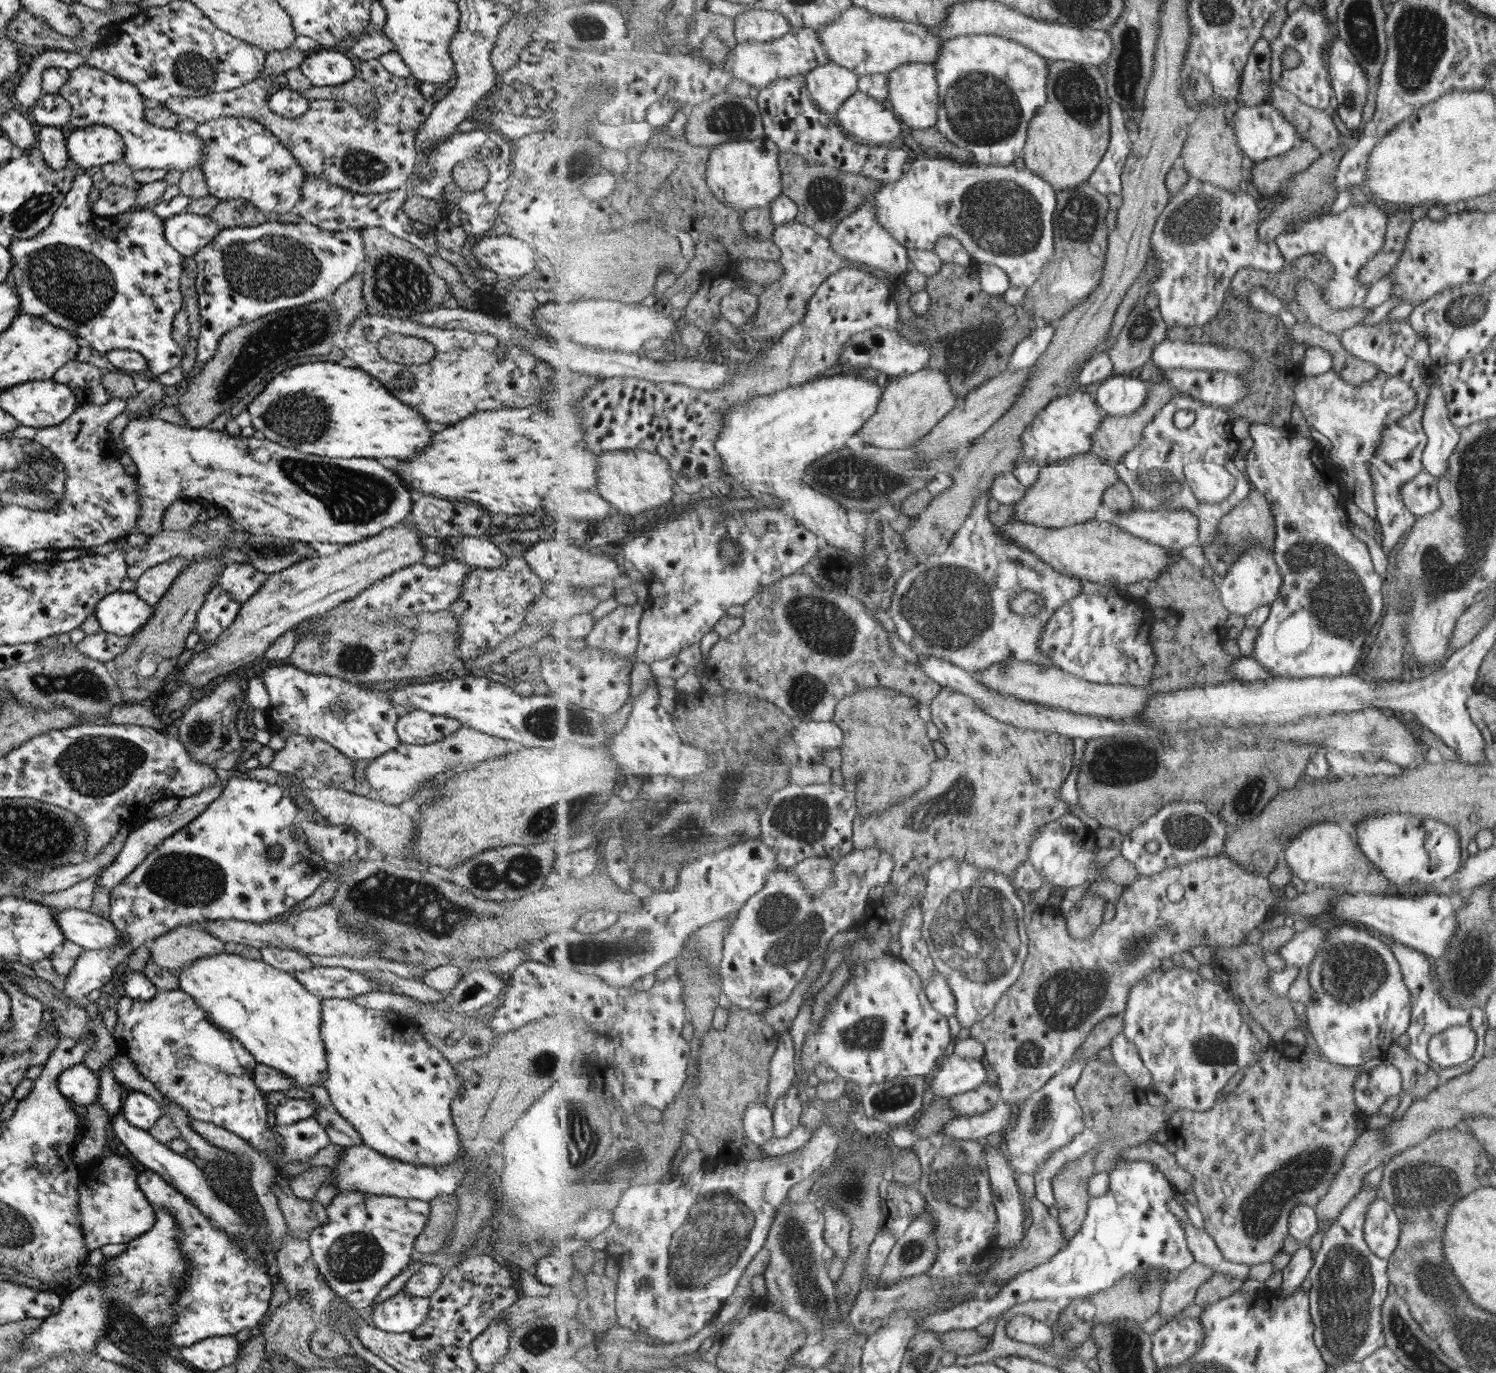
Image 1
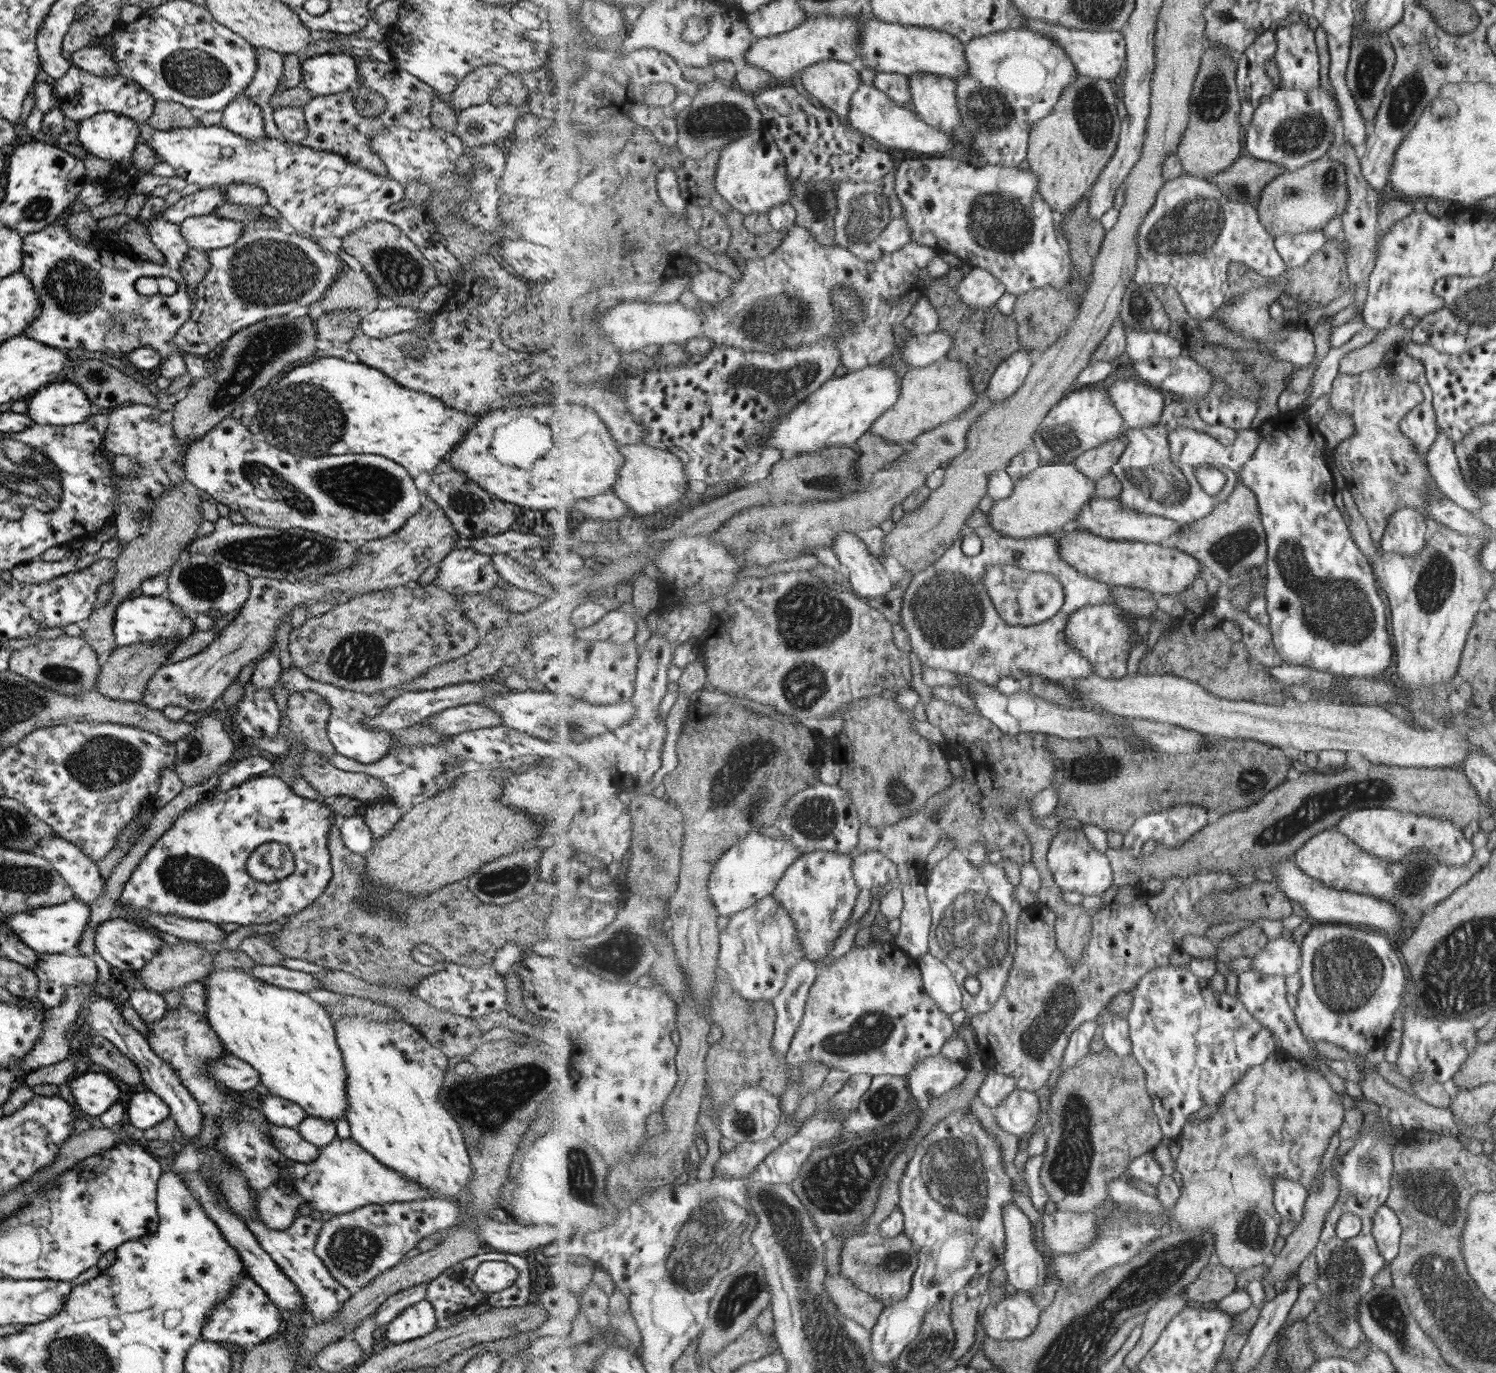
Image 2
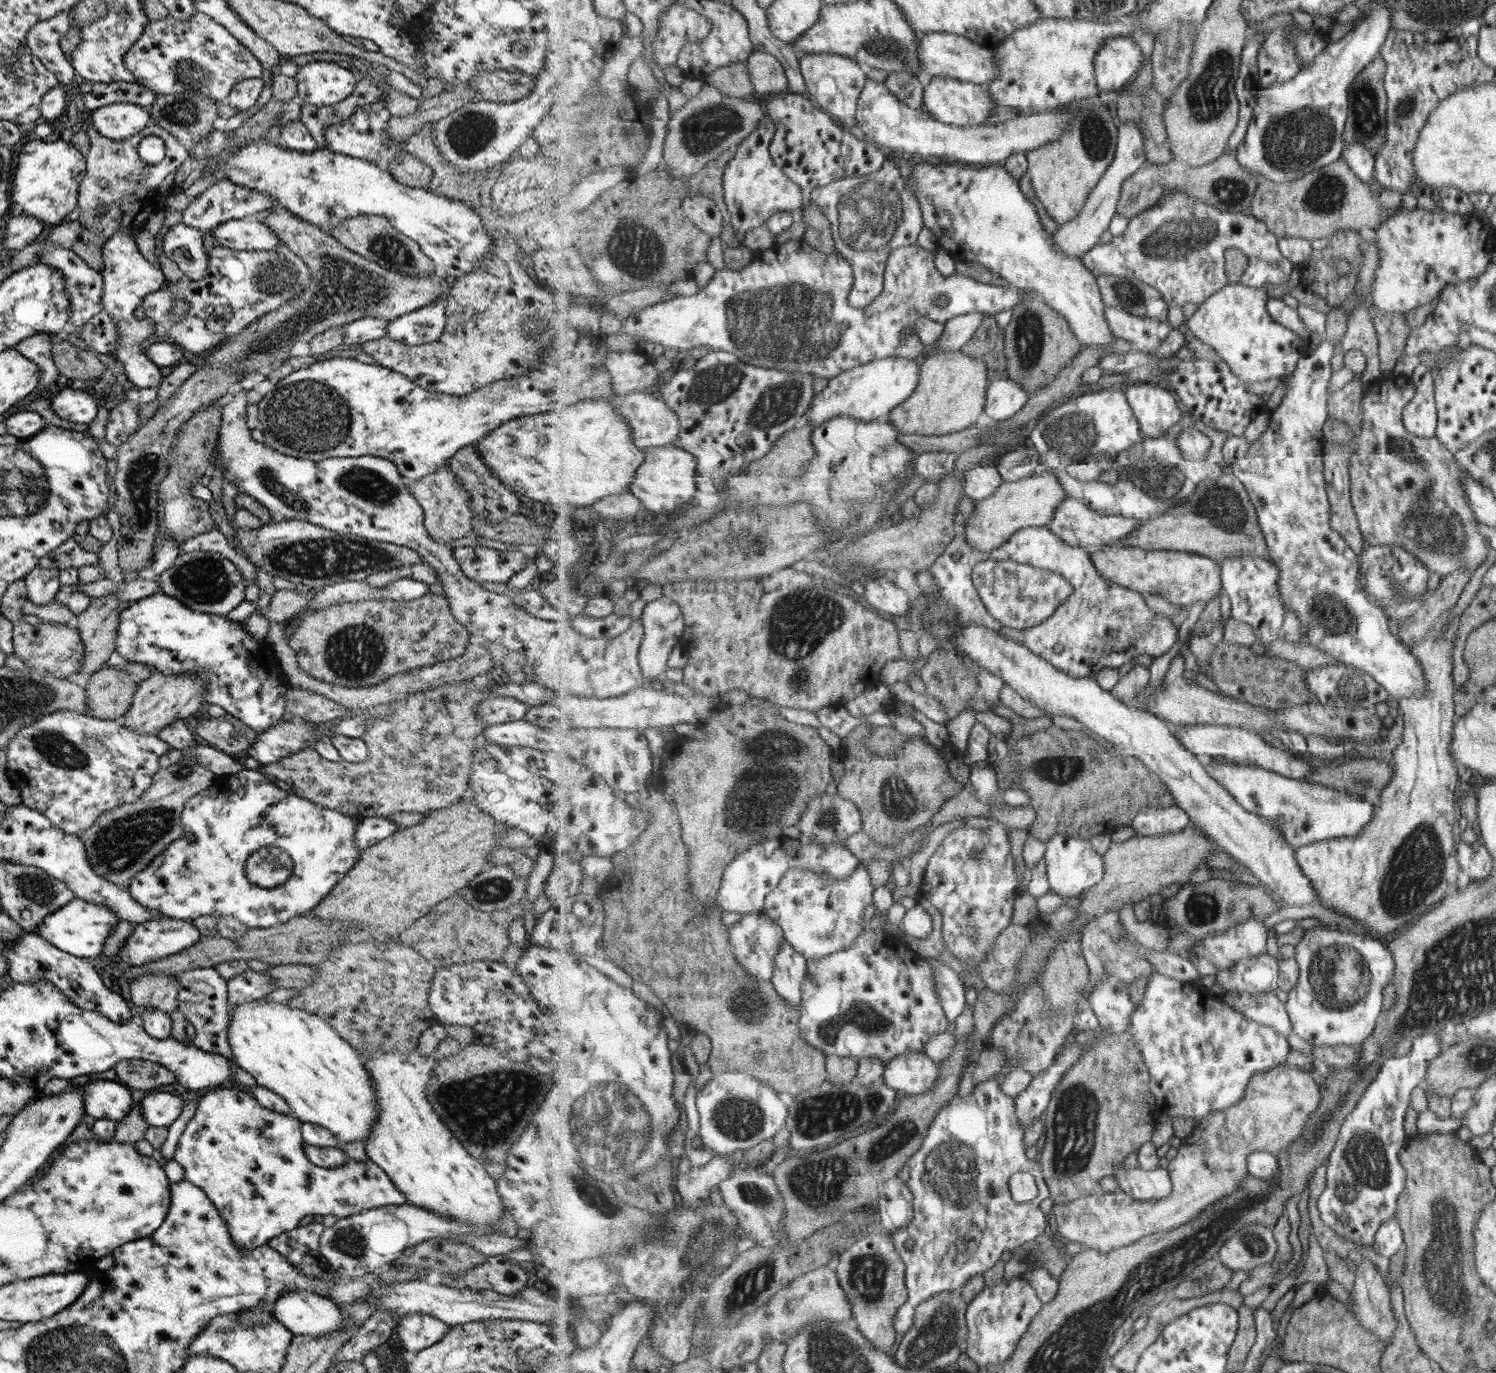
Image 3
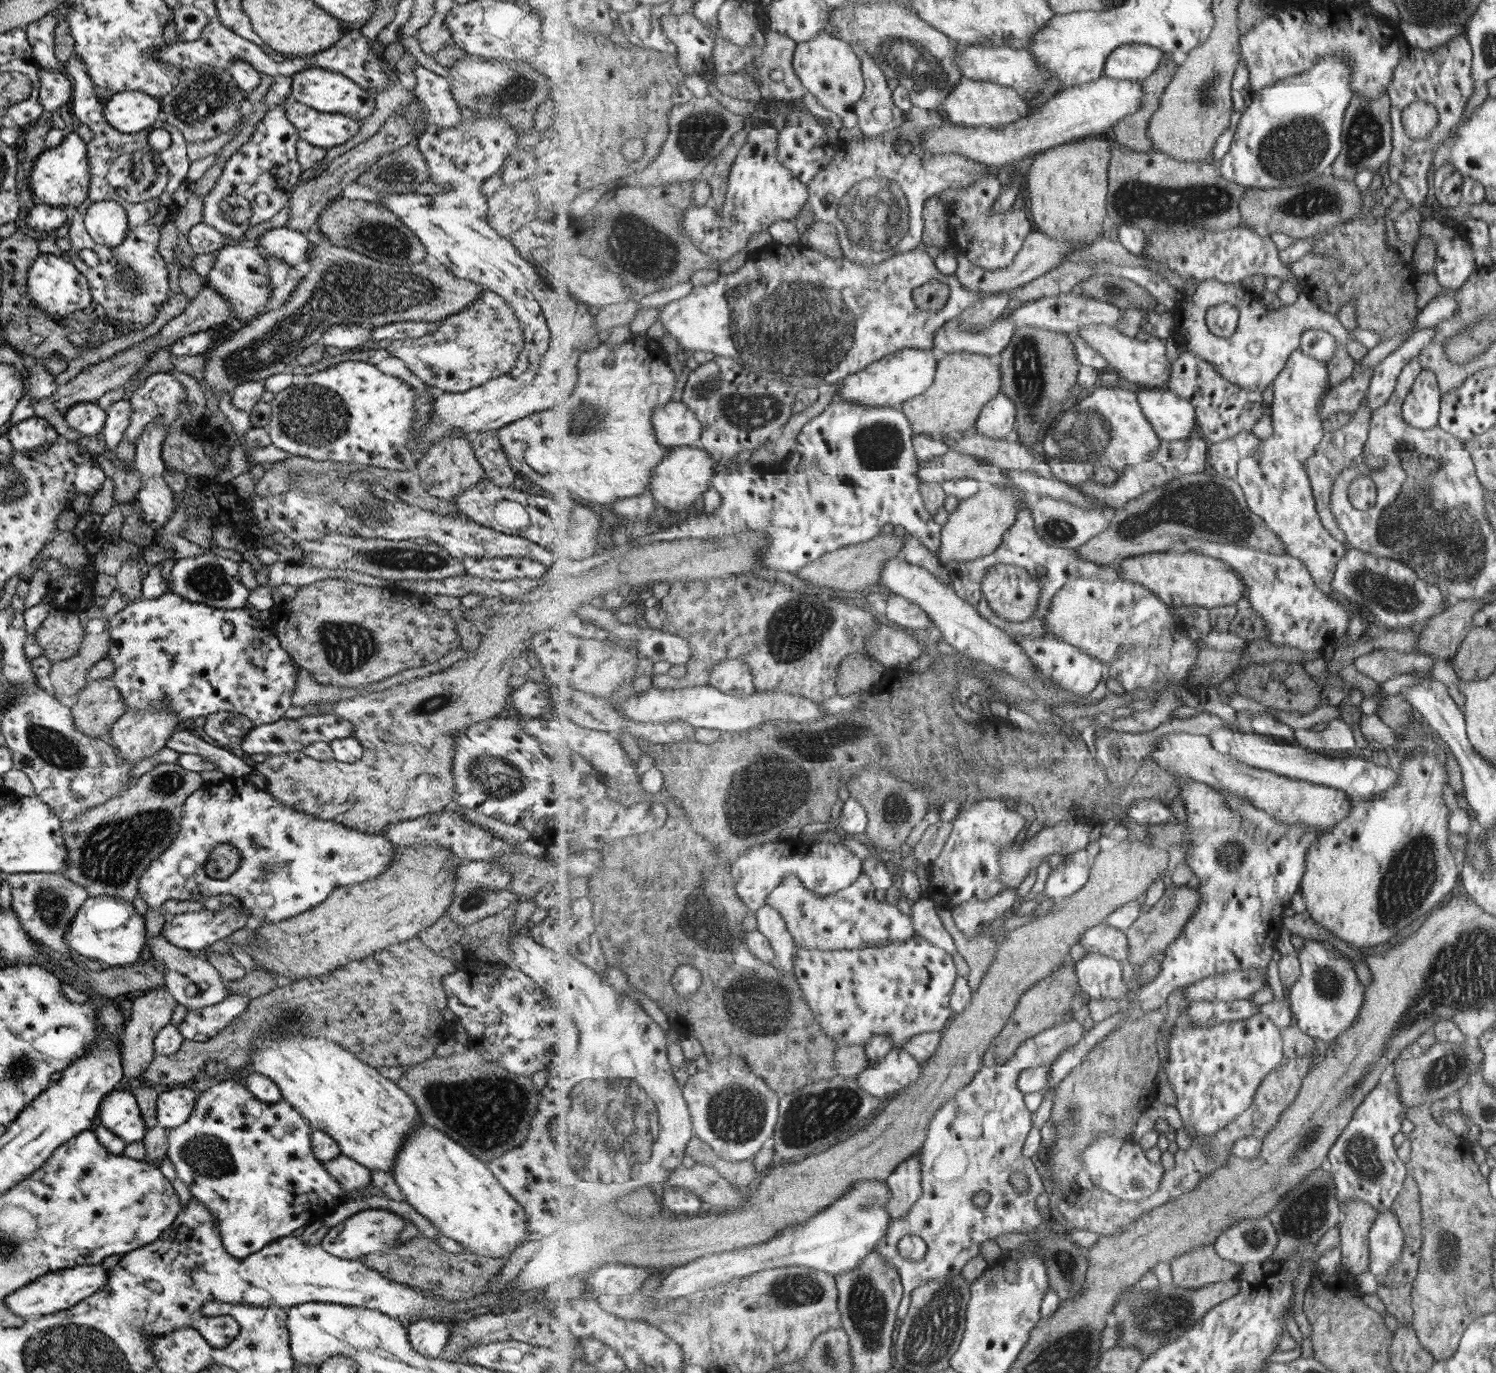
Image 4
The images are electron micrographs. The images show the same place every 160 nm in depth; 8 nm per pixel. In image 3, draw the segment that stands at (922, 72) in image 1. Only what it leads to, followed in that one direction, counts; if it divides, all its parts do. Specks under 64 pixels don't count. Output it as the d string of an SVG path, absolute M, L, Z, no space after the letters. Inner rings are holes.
M941 76L925 82L924 105L934 118L945 124L969 127L985 122L995 110L996 102L992 100L992 93L985 85Z

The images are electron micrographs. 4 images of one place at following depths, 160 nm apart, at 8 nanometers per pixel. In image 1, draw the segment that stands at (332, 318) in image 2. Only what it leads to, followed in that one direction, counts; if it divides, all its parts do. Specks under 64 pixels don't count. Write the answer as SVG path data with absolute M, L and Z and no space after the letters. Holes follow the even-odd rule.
M353 273L345 282L342 282L329 296L330 303L337 313L340 323L348 324L355 317L357 319L366 311L366 304L361 296L362 280Z

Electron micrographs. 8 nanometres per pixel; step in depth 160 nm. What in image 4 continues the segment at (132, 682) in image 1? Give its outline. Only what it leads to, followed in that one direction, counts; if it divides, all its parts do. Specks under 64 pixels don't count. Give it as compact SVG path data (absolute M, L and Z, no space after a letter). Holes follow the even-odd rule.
M108 677L89 680L70 708L74 725L87 737L109 736L112 724L127 710L115 683Z

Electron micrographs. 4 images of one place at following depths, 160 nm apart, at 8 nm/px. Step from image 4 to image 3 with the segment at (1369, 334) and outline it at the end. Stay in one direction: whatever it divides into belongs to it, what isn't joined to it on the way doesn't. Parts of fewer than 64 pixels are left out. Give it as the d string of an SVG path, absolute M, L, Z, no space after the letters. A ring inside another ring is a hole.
M1231 283L1201 304L1186 326L1197 339L1212 346L1241 381L1280 381L1297 371L1299 361L1309 353L1309 346L1300 332L1268 317L1271 299L1267 288Z

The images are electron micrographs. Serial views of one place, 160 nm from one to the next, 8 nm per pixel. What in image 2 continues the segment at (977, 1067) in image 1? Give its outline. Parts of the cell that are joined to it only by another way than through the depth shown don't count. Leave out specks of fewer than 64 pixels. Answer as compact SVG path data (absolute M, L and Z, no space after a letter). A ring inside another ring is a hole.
M939 1053L917 1063L906 1078L914 1100L926 1103L961 1086L970 1070L964 1062L953 1061Z

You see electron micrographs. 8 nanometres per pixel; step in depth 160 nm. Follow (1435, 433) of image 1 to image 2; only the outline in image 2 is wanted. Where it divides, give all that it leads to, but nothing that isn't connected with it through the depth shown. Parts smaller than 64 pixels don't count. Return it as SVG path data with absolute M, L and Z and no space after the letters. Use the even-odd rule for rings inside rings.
M1441 428L1436 429L1437 438L1425 456L1426 467L1438 489L1451 502L1467 511L1477 512L1480 500L1465 484L1457 463L1454 446Z

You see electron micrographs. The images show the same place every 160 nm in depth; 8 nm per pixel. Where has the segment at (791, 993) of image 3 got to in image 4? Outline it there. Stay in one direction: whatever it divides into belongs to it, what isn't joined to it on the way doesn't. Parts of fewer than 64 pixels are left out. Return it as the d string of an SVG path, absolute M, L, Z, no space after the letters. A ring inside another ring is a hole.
M769 904L756 912L758 930L771 942L776 954L773 965L783 972L795 972L796 943L789 933L784 916Z

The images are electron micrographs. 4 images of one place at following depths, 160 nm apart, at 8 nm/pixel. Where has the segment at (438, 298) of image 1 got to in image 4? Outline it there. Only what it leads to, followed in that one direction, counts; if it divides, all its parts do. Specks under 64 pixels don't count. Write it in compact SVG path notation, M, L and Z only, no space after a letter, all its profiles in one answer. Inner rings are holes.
M341 195L336 196L320 211L315 223L331 244L354 250L374 261L411 265L427 256L419 239L378 201L350 200Z

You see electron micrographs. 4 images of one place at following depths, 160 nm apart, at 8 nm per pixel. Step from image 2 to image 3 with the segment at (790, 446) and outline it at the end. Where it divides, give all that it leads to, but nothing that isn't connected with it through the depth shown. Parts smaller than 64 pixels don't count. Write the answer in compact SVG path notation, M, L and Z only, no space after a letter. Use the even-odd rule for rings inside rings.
M903 356L875 359L872 363L852 368L831 379L829 385L817 394L812 402L810 420L813 428L841 416L865 422L887 418L920 387L922 360L923 358L915 359Z

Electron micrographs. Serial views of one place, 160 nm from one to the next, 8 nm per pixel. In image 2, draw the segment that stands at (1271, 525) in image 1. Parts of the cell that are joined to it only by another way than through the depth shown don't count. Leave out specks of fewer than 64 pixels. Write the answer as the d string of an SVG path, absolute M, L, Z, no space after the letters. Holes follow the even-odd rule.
M1243 482L1236 484L1228 499L1213 508L1211 515L1193 524L1183 525L1177 540L1170 545L1197 557L1209 574L1228 583L1237 576L1246 576L1252 567L1268 562L1268 536L1257 495Z

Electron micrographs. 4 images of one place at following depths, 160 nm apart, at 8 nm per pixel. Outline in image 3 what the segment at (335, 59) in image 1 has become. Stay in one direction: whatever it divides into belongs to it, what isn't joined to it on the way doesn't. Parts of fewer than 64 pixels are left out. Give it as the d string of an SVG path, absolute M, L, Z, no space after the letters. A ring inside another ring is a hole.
M331 61L305 63L298 67L294 79L298 100L315 106L327 106L345 99L356 83L346 65Z

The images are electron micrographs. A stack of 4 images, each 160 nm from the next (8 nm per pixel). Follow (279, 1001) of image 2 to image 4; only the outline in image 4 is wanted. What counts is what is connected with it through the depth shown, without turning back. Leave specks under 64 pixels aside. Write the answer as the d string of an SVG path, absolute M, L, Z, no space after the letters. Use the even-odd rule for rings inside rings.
M259 1035L250 1044L248 1073L266 1076L277 1085L280 1098L292 1106L312 1130L325 1132L337 1144L339 1151L368 1169L383 1170L392 1176L392 1160L405 1142L404 1138L421 1121L413 1101L390 1079L377 1073L377 1069L361 1062L342 1046L309 1035Z

